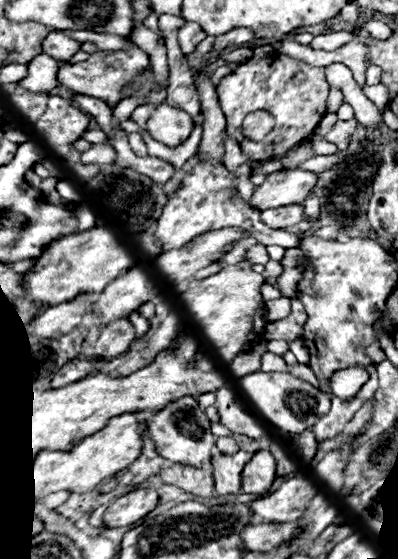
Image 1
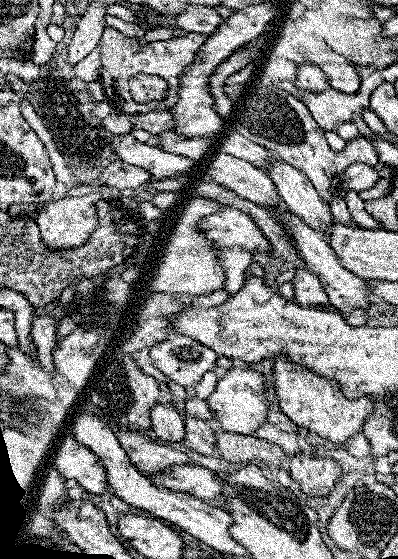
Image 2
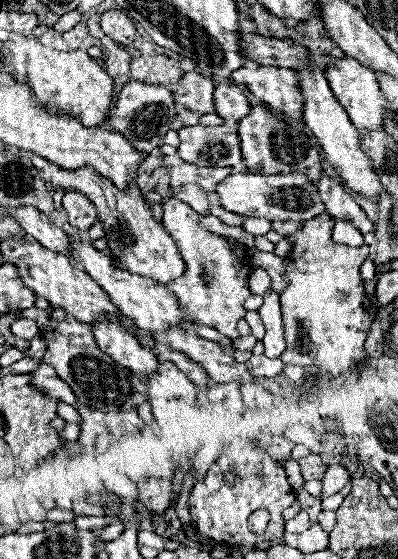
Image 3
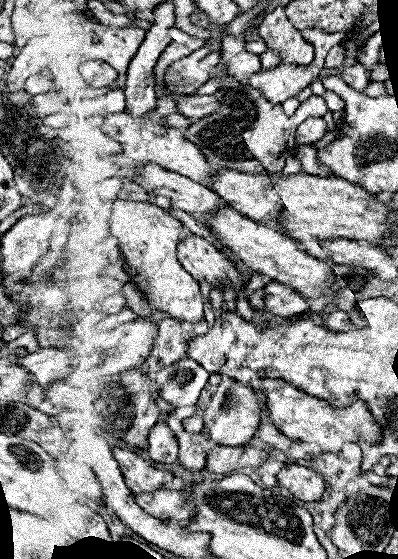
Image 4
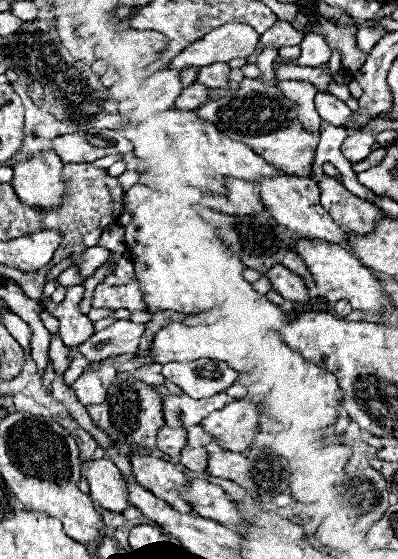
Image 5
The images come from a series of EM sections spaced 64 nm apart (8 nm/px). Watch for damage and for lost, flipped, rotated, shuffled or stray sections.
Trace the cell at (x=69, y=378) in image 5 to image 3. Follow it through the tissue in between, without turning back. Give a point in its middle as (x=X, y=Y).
(x=342, y=232)

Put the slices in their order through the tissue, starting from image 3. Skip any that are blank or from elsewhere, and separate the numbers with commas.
3, 1, 4, 2, 5

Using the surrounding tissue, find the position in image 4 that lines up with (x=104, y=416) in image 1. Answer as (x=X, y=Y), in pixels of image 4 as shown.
(x=301, y=378)

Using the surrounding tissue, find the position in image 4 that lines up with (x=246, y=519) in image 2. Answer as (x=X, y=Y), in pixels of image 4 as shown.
(x=231, y=529)

